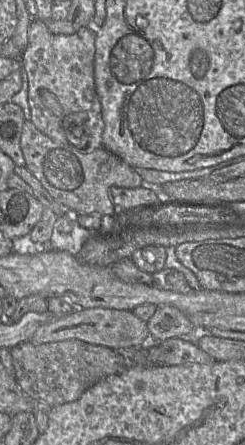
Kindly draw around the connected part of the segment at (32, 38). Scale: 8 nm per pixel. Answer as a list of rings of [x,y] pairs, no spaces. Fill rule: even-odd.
[[[33,18],[28,30],[28,44],[21,55],[21,66],[28,76],[28,103],[31,110],[31,122],[43,134],[64,145],[69,144],[67,144],[68,140],[62,131],[62,126],[65,131],[66,129],[72,131],[73,126],[81,126],[81,138],[83,138],[83,129],[87,133],[87,146],[85,148],[74,146],[74,148],[82,154],[88,154],[103,147],[104,121],[94,82],[95,39],[96,32],[88,26],[81,28],[72,35],[56,35],[49,31],[46,22]],[[42,89],[50,91],[57,97],[63,109],[61,116],[53,115],[44,106],[40,96]]]

